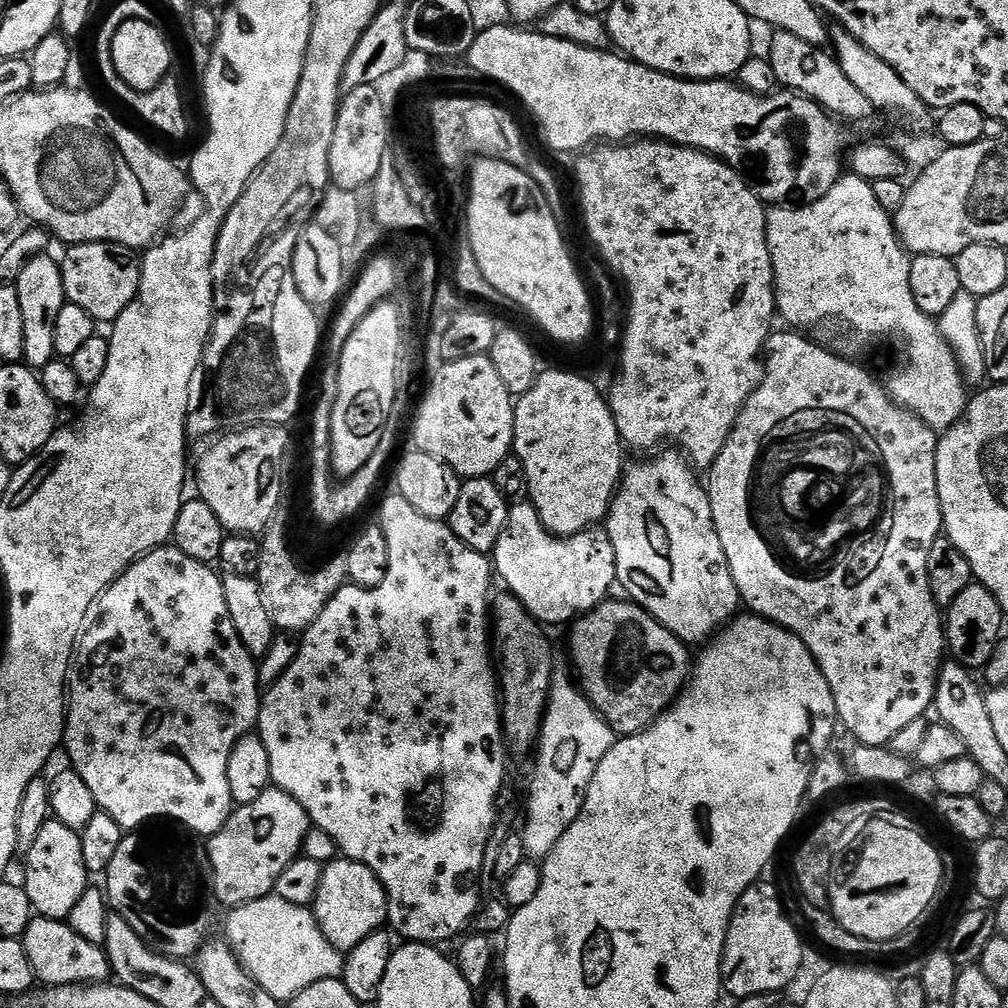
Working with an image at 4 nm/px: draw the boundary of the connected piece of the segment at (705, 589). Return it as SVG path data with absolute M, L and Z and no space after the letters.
M664 450L656 455L641 459L644 460L641 464L629 463L625 467L616 497L612 500L612 508L608 511L606 531L614 546L616 584L624 587L623 595L631 603L646 609L679 640L689 646L703 645L737 615L742 601L734 586L718 530L714 526L710 498L701 477L700 480L696 477L699 475L679 451Z

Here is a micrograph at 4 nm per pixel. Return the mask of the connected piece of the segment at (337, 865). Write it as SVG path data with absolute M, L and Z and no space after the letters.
M337 858L324 865L322 882L314 905L316 922L326 942L342 954L354 950L358 942L370 938L370 934L381 931L388 918L388 895L378 878L365 864L356 860Z

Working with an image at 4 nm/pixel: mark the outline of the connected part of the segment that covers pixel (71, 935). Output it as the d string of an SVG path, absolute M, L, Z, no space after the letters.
M37 915L24 931L22 943L30 958L35 979L41 985L103 984L109 979L108 956L104 953L103 947L86 942L65 921L48 920Z

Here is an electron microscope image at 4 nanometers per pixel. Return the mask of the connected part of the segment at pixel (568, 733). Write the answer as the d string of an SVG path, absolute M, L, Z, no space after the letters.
M557 671L552 678L552 688L548 692L548 707L544 709L544 722L540 725L540 739L538 741L538 751L536 756L536 773L532 776L532 793L528 796L528 817L524 820L524 829L522 829L522 835L524 837L524 855L529 861L543 862L547 856L554 850L554 846L558 842L558 838L562 838L562 834L566 834L566 830L569 826L576 821L578 814L582 810L584 805L584 795L586 790L590 786L590 778L594 778L594 770L598 770L598 762L602 762L602 758L606 758L606 754L613 748L618 739L615 732L612 731L611 726L606 723L603 716L599 716L594 710L592 704L580 691L579 687L574 683L573 677L566 673Z

